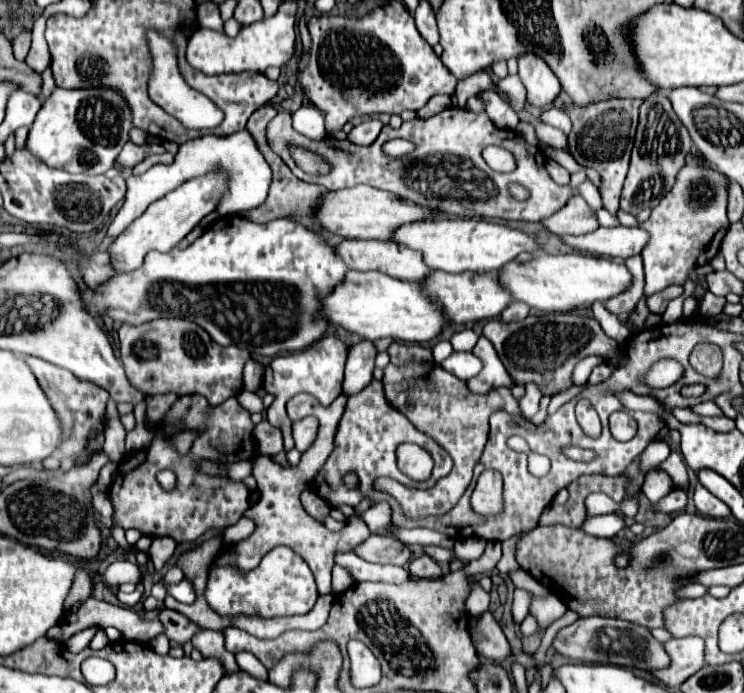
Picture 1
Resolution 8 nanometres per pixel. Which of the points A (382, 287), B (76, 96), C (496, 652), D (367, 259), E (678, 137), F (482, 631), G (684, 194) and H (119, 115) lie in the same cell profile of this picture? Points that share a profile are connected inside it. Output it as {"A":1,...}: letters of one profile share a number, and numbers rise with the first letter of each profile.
{"A":1,"B":2,"C":3,"D":4,"E":5,"F":3,"G":6,"H":2}

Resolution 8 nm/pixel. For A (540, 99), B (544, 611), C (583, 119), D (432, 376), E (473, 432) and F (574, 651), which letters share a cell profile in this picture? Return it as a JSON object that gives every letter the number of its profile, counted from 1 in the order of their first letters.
{"A":1,"B":2,"C":3,"D":4,"E":4,"F":5}

